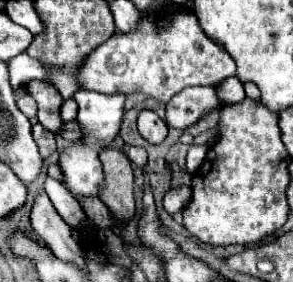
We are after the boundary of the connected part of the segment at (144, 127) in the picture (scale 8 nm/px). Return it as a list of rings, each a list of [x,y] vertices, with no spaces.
[[[142,110],[138,116],[138,130],[142,134],[144,140],[152,142],[152,144],[160,144],[166,134],[168,134],[168,126],[166,122],[152,110]]]

